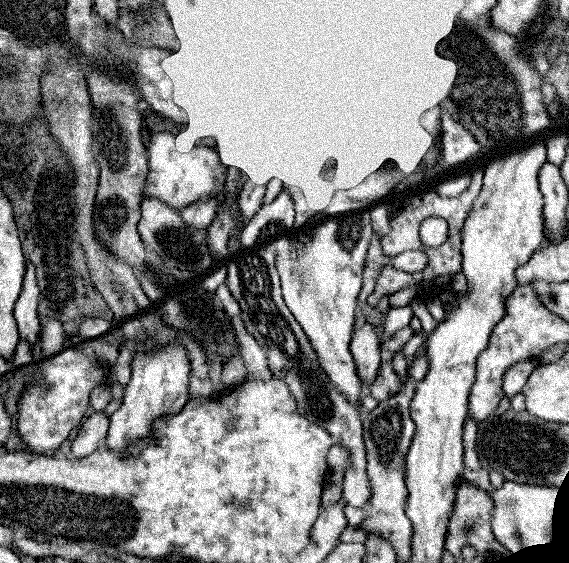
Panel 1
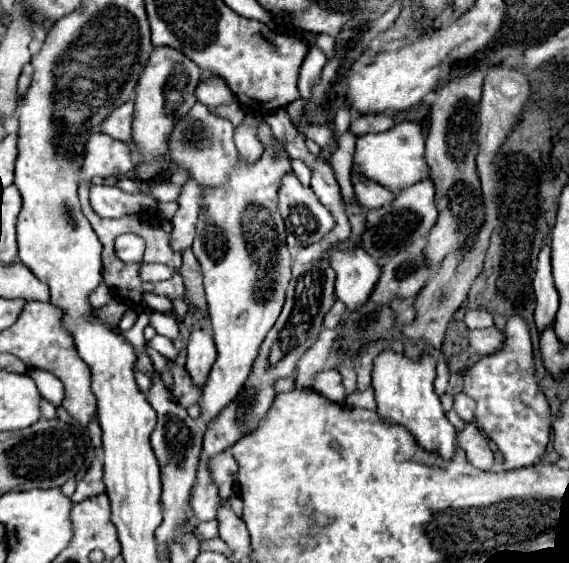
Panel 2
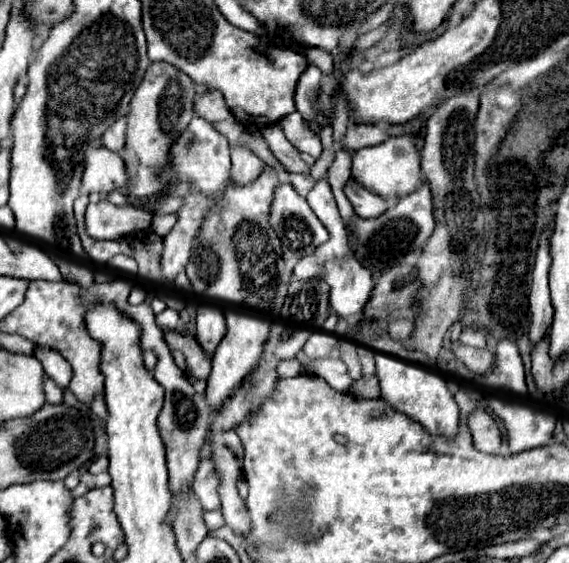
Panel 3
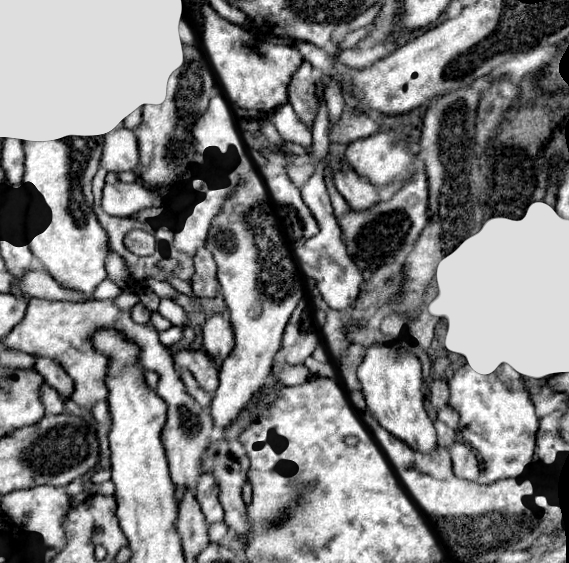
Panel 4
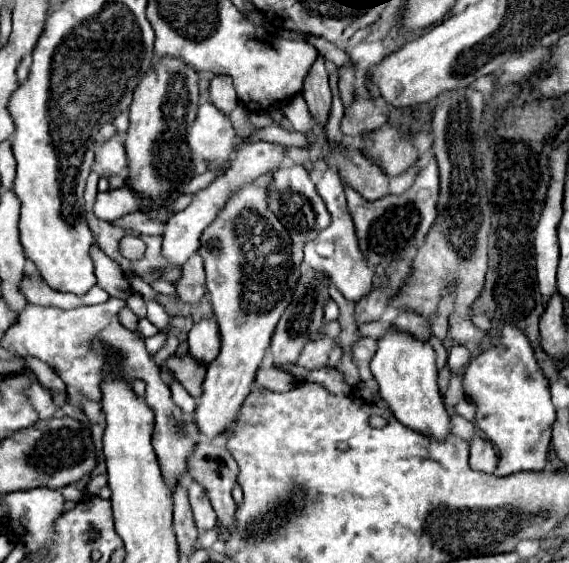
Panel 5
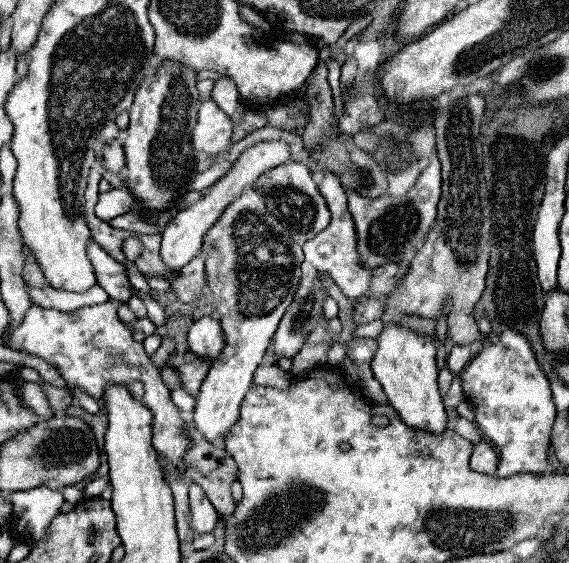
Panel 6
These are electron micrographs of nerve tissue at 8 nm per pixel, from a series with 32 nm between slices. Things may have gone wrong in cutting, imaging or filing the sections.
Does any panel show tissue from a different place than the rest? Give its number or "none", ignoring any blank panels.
none

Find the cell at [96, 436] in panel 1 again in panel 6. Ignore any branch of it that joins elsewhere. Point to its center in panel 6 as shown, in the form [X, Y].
[484, 460]

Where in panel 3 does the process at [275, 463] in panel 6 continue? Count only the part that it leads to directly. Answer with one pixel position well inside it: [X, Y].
[334, 496]

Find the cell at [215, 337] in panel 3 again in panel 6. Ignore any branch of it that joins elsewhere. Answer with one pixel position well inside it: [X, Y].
[206, 341]

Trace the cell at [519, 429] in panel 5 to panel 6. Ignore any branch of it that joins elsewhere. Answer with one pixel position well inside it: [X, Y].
[515, 406]

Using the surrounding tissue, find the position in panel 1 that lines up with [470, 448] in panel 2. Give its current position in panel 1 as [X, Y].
[93, 437]

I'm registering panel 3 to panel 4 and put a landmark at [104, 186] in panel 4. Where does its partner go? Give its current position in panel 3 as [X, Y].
[89, 208]

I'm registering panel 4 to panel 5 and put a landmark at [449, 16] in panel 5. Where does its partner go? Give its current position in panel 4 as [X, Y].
[444, 19]

